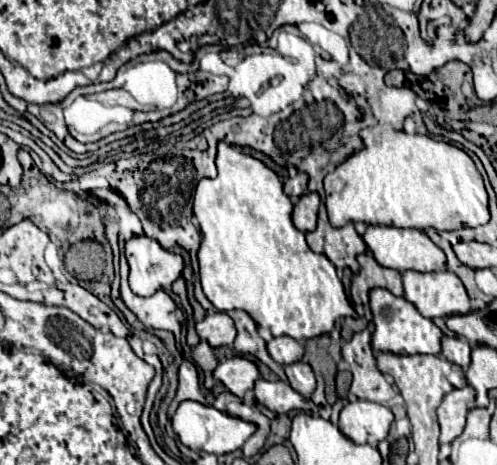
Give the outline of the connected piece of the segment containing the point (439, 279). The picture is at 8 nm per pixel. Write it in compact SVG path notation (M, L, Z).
M450 270L438 272L414 272L402 274L404 298L410 300L418 312L426 318L446 318L454 314L470 312L470 298L462 280Z

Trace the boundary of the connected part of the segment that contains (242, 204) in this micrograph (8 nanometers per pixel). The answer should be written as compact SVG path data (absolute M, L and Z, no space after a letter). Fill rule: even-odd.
M218 142L218 154L216 154L216 166L218 166L218 178L214 180L200 180L196 186L196 194L194 194L194 216L198 218L200 230L202 230L202 246L198 252L198 262L200 262L200 280L202 280L202 288L206 298L220 310L220 312L230 312L230 310L244 310L250 314L250 318L260 326L272 332L272 336L290 336L294 340L308 340L308 338L316 338L322 334L328 334L338 318L353 317L358 315L352 304L346 298L344 286L340 282L340 278L336 276L336 268L334 264L324 256L324 254L316 254L308 248L304 234L292 224L292 200L284 194L282 190L282 182L276 176L276 172L272 172L266 164L262 164L260 160L246 156L242 148L236 145L226 144L226 142Z

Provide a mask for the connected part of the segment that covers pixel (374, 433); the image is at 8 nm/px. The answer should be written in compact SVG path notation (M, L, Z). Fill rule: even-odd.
M356 400L342 408L338 426L354 444L376 446L388 436L392 420L394 414L388 406L370 400Z

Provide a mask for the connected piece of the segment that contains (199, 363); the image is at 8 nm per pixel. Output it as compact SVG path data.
M201 340L193 348L192 361L197 367L202 368L202 372L204 372L204 386L211 390L215 386L213 378L214 368L218 365L213 348L206 341Z

